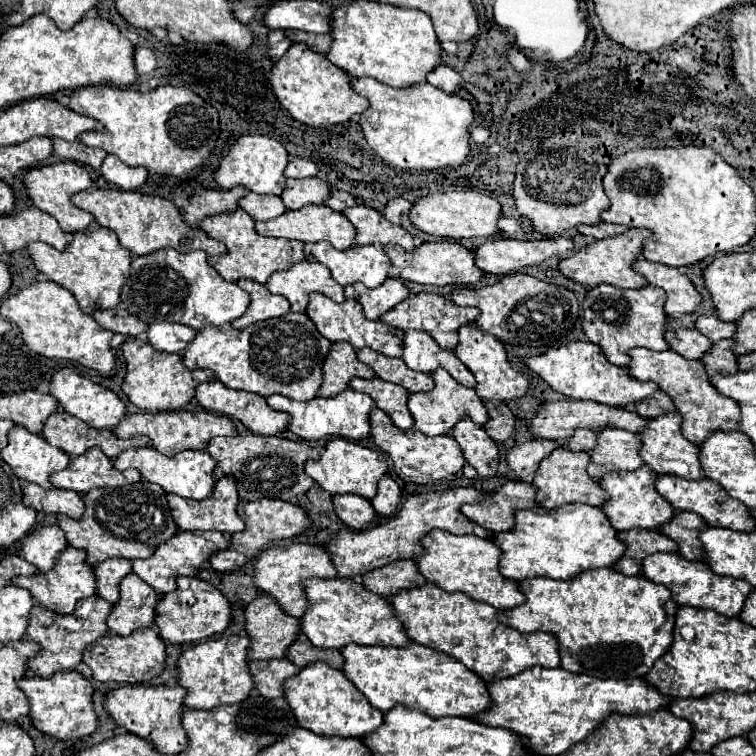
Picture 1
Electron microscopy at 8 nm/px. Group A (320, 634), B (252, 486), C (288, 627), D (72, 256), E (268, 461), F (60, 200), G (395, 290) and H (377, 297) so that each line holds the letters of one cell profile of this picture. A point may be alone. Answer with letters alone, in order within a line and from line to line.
A
B E
C
D
F
G H

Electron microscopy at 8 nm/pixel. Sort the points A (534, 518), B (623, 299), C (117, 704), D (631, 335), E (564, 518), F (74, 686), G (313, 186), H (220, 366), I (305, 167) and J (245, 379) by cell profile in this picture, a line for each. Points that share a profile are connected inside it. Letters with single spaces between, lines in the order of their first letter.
A E
B D
C
F
G
H J
I

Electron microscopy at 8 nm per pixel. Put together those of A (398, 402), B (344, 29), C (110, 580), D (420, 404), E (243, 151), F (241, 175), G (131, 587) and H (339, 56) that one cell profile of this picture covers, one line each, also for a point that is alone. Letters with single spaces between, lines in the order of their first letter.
A
B H
C
D
E F
G

